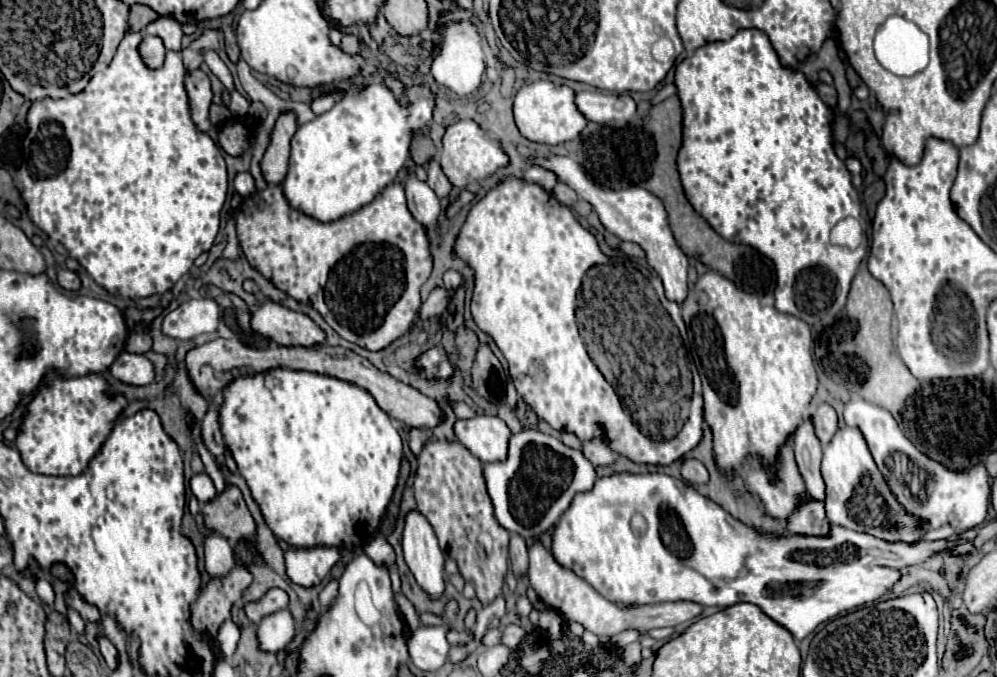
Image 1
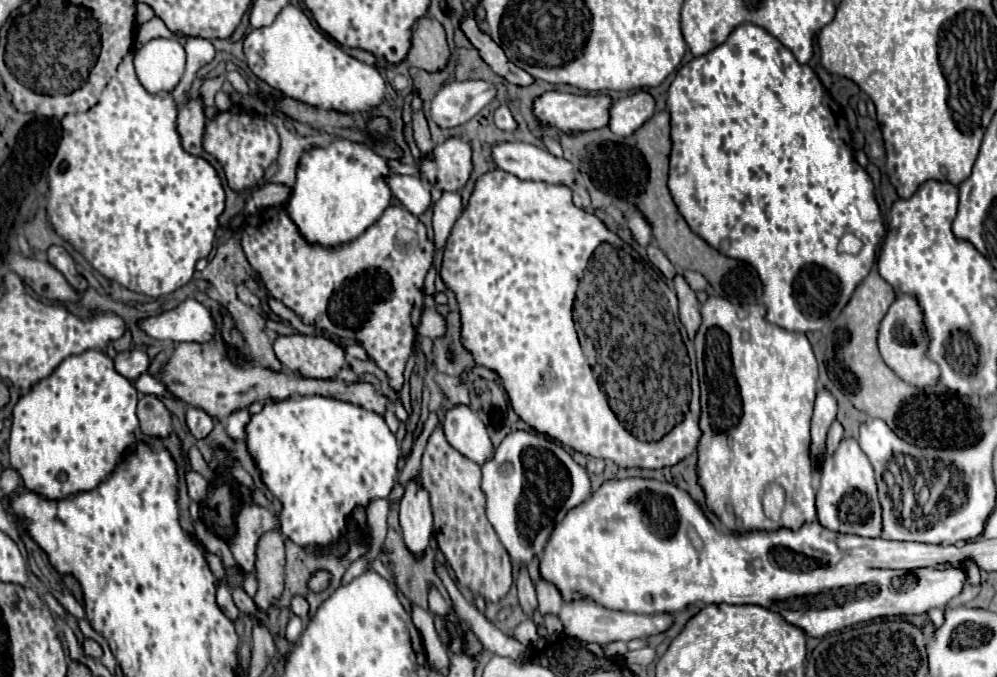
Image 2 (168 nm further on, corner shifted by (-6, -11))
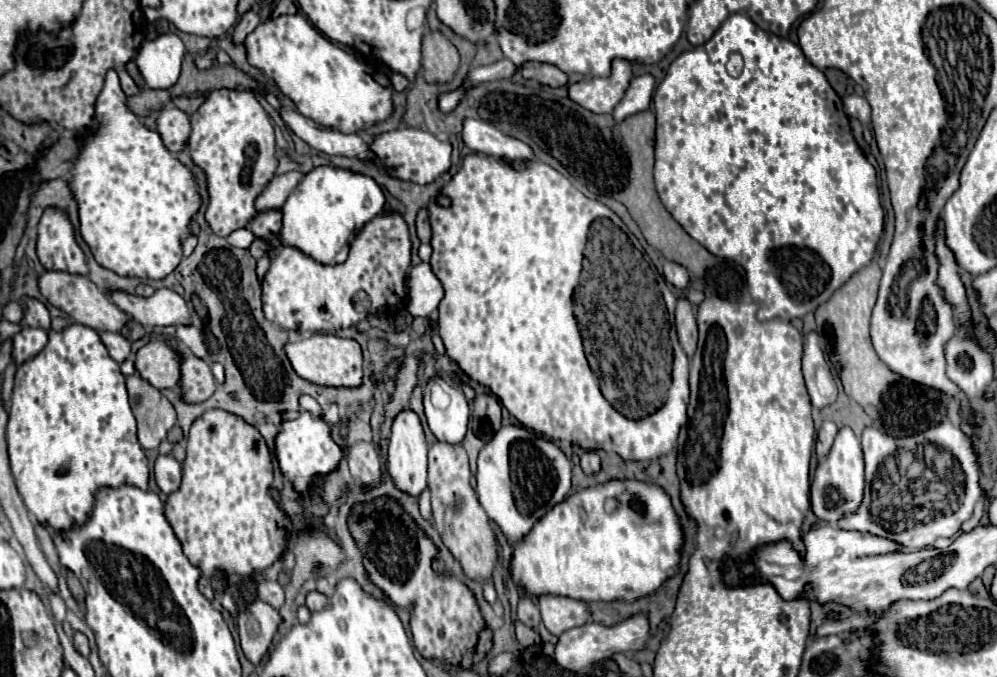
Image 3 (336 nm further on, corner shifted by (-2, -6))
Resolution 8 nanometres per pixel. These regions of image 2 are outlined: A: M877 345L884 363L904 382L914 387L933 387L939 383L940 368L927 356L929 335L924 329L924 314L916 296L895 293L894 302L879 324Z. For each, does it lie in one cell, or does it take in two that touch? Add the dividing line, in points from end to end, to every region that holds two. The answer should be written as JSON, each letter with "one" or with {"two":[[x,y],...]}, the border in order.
{"A":"one"}

